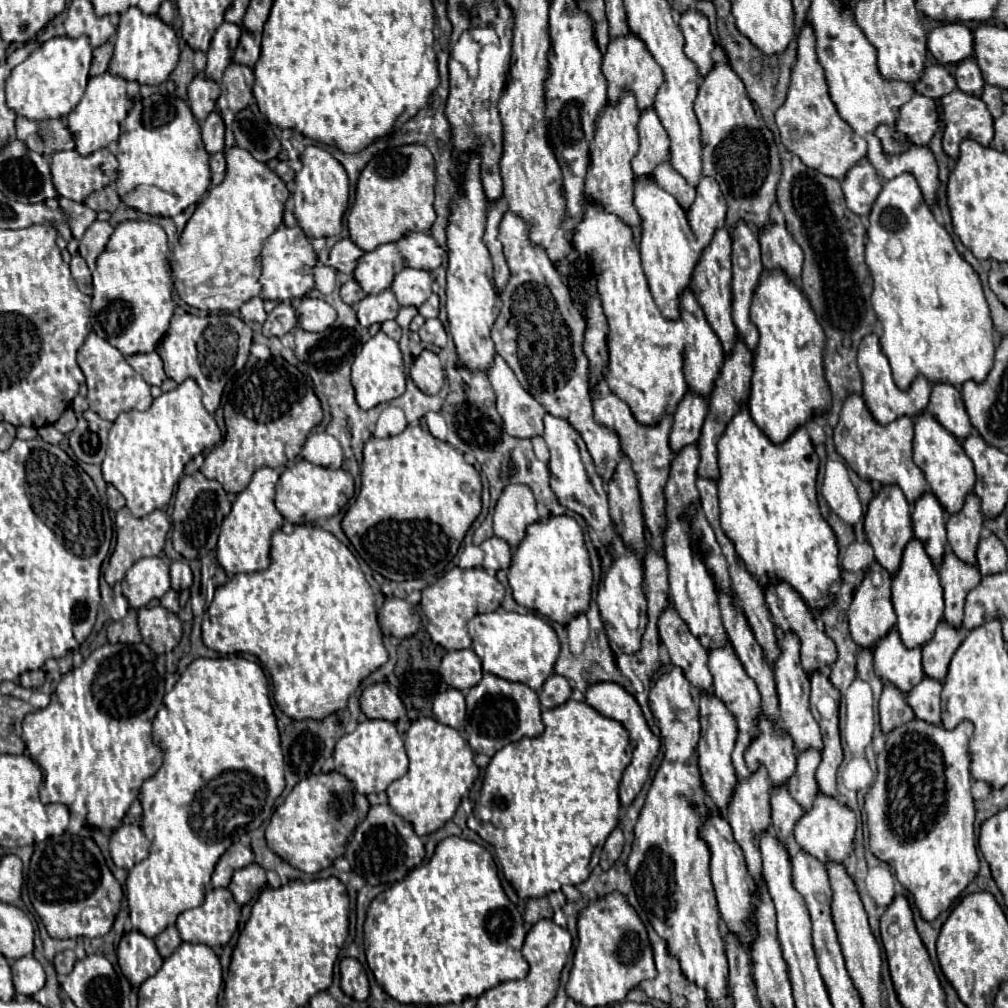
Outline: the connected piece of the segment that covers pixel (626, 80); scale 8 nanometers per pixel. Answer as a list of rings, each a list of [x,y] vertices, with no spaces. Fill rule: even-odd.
[[[629,32],[623,38],[611,38],[607,52],[603,56],[603,76],[609,82],[609,102],[615,104],[619,100],[619,94],[623,88],[633,90],[635,98],[637,98],[637,106],[639,110],[651,108],[655,94],[659,90],[659,86],[663,84],[663,70],[661,66],[651,58],[651,52],[647,50],[647,46],[643,44],[643,40]]]

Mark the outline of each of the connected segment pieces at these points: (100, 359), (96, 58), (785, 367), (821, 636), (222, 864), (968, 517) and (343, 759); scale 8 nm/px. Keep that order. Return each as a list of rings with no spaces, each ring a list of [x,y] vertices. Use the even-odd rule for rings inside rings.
[[[91,332],[85,338],[83,346],[77,352],[77,362],[79,362],[79,368],[83,370],[83,374],[87,378],[89,408],[95,414],[99,414],[103,420],[113,422],[121,412],[127,412],[127,410],[143,412],[151,406],[153,398],[151,398],[149,384],[141,378],[141,374],[137,374],[127,364],[125,356],[115,346],[111,346],[105,338],[99,338],[95,332]]]
[[[105,42],[103,46],[95,48],[93,50],[93,62],[91,62],[91,76],[103,74],[109,66],[111,56],[113,56],[113,44],[111,42]]]
[[[783,270],[761,272],[751,302],[751,322],[759,330],[749,390],[751,418],[773,442],[783,442],[795,428],[803,426],[809,416],[829,410],[831,394],[823,378],[825,334],[807,296]]]
[[[775,582],[775,586],[765,586],[763,592],[765,592],[765,602],[771,610],[775,626],[779,630],[793,630],[799,636],[799,640],[801,640],[801,666],[805,672],[819,670],[821,664],[831,664],[837,660],[837,650],[835,650],[833,640],[823,630],[819,630],[811,608],[803,602],[803,598],[799,598],[797,590],[791,590],[791,586],[787,586],[787,582]]]
[[[235,842],[217,862],[215,866],[215,872],[213,872],[209,889],[221,888],[221,886],[229,886],[231,882],[231,876],[235,870],[247,866],[253,862],[253,850],[241,842]]]
[[[969,494],[963,510],[951,514],[947,520],[947,540],[951,552],[957,558],[963,558],[963,562],[971,562],[971,566],[977,566],[975,552],[983,528],[983,516],[979,508],[981,508],[979,498],[975,494]]]
[[[383,720],[361,722],[353,732],[345,734],[337,742],[333,758],[335,758],[335,770],[347,776],[361,794],[385,792],[395,778],[407,774],[404,740],[393,722],[383,722]]]

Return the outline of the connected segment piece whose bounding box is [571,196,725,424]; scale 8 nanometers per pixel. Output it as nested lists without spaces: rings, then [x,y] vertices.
[[[587,196],[585,212],[575,226],[571,244],[591,262],[597,278],[597,296],[609,322],[609,372],[605,378],[611,392],[631,406],[633,416],[641,424],[655,424],[663,414],[673,412],[685,392],[709,396],[725,352],[719,336],[703,318],[693,292],[683,292],[678,320],[663,318],[649,292],[633,230]]]

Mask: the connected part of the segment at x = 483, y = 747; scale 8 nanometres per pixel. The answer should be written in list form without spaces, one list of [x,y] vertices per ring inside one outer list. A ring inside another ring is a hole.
[[[485,672],[483,680],[467,692],[467,740],[475,752],[493,756],[503,746],[521,740],[523,736],[539,736],[543,732],[541,704],[535,690],[527,684],[507,682],[495,674]]]

